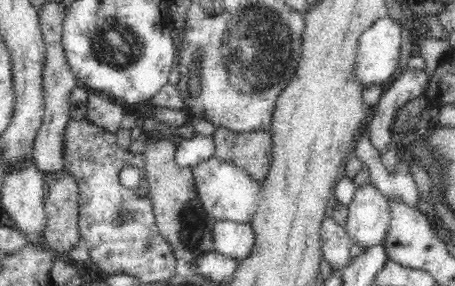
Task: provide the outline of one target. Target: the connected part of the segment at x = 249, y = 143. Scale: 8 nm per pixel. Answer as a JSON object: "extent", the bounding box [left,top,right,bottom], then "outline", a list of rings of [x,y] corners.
{"extent":[213,127,272,183],"outline":[[[216,127],[213,136],[214,156],[238,165],[260,183],[267,178],[271,164],[272,133],[269,129],[236,133]]]}

